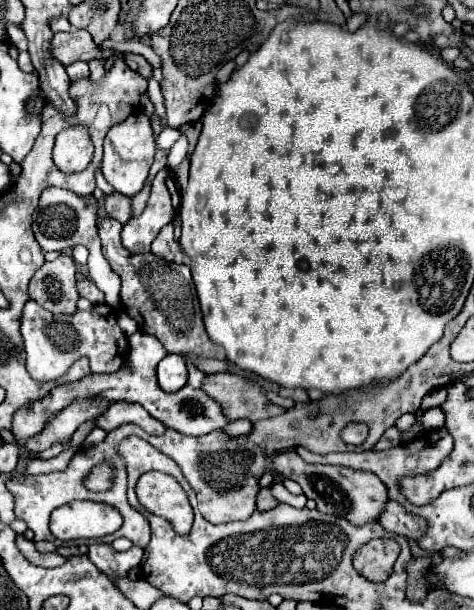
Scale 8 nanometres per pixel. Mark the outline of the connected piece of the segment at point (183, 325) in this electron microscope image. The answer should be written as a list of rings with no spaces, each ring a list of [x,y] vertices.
[[[103,218],[99,222],[99,236],[103,244],[103,256],[111,264],[113,272],[117,272],[121,278],[121,304],[125,312],[139,324],[143,332],[157,336],[171,354],[189,352],[205,358],[225,360],[225,350],[211,342],[205,332],[189,266],[167,262],[151,252],[131,254],[121,244],[121,226],[123,224],[115,218]]]

